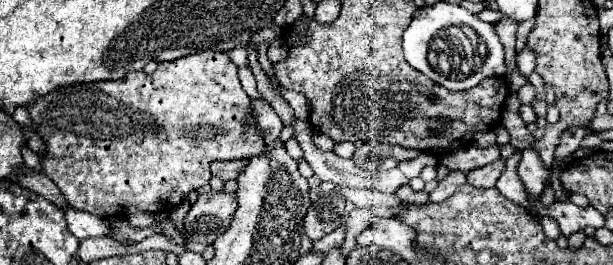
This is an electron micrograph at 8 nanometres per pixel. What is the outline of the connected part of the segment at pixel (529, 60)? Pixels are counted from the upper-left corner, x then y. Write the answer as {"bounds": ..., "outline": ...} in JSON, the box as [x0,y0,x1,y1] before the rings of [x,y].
{"bounds":[517,47,536,82],"outline":[[[524,47],[524,49],[518,53],[520,55],[517,56],[517,65],[522,72],[522,75],[526,76],[527,82],[529,82],[528,77],[534,71],[536,66],[536,57],[534,51],[529,47]]]}

